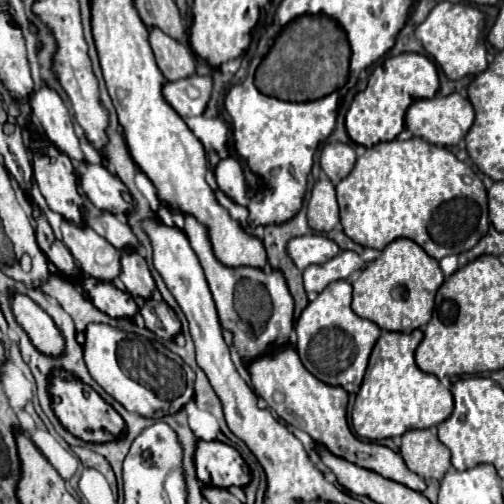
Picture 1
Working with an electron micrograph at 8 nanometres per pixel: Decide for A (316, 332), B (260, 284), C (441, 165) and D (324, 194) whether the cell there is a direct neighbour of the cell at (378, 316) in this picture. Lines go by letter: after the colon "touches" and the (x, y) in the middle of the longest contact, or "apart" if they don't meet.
A: touches (357, 314)
B: apart
C: touches (413, 242)
D: apart

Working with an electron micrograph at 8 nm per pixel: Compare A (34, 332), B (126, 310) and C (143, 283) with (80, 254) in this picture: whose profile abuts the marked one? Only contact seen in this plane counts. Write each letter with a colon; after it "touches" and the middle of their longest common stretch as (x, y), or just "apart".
A: apart
B: touches (99, 279)
C: touches (119, 266)

